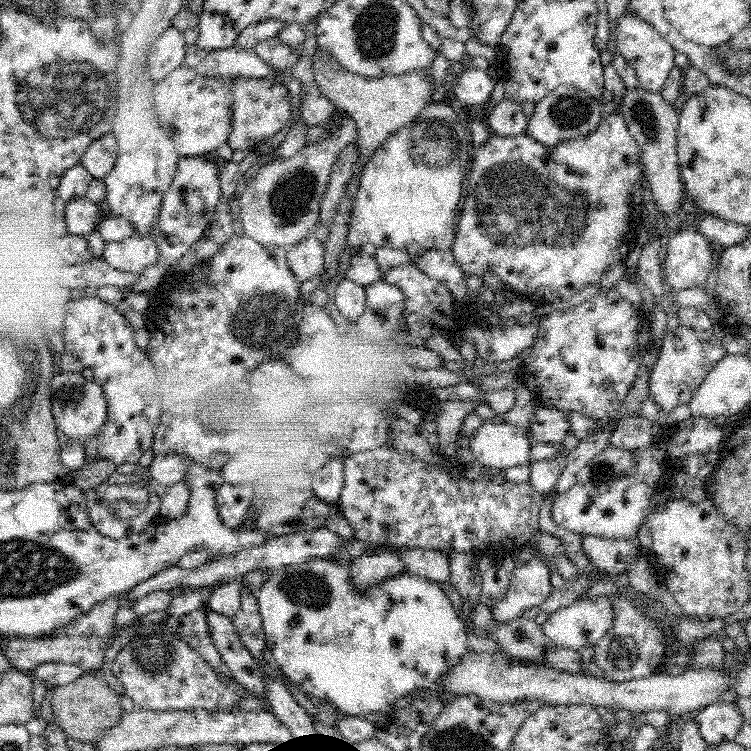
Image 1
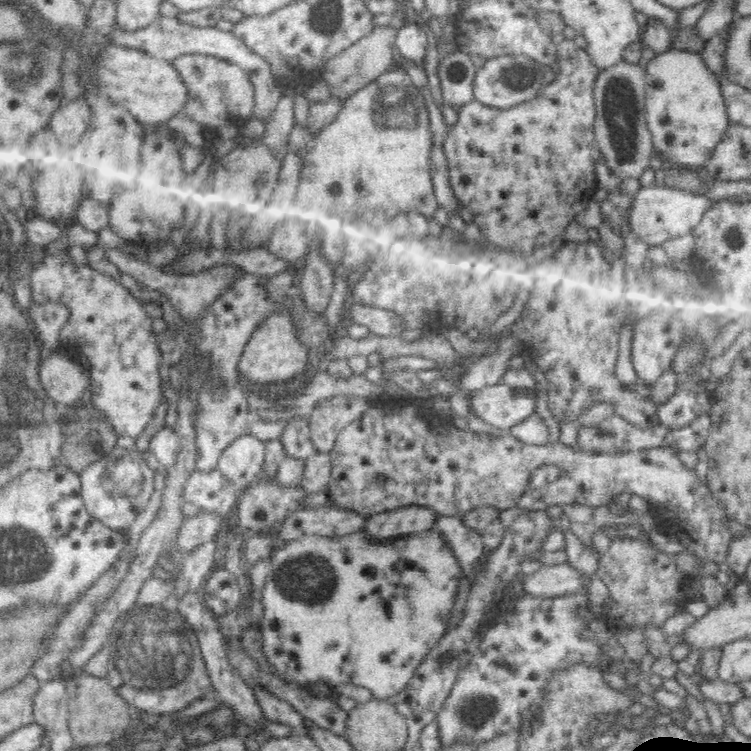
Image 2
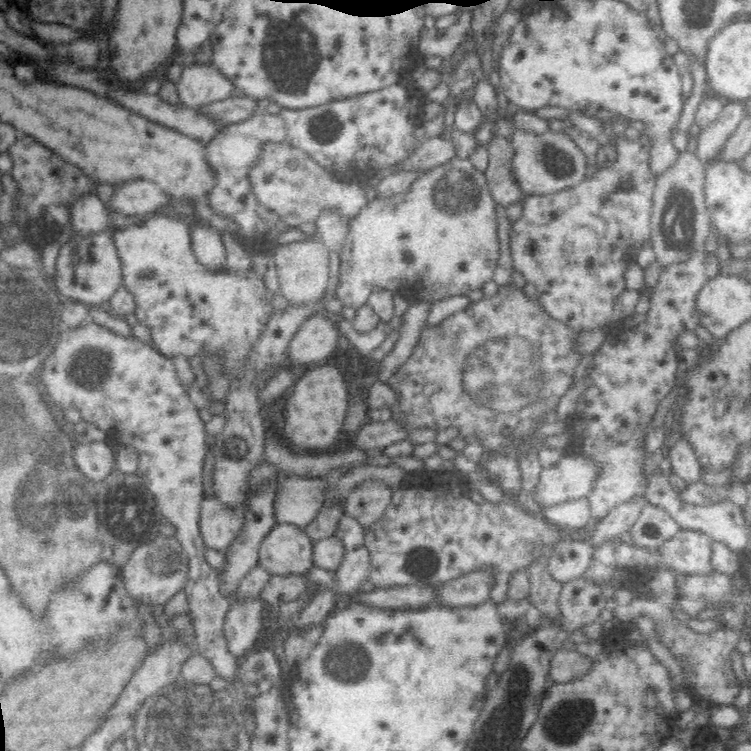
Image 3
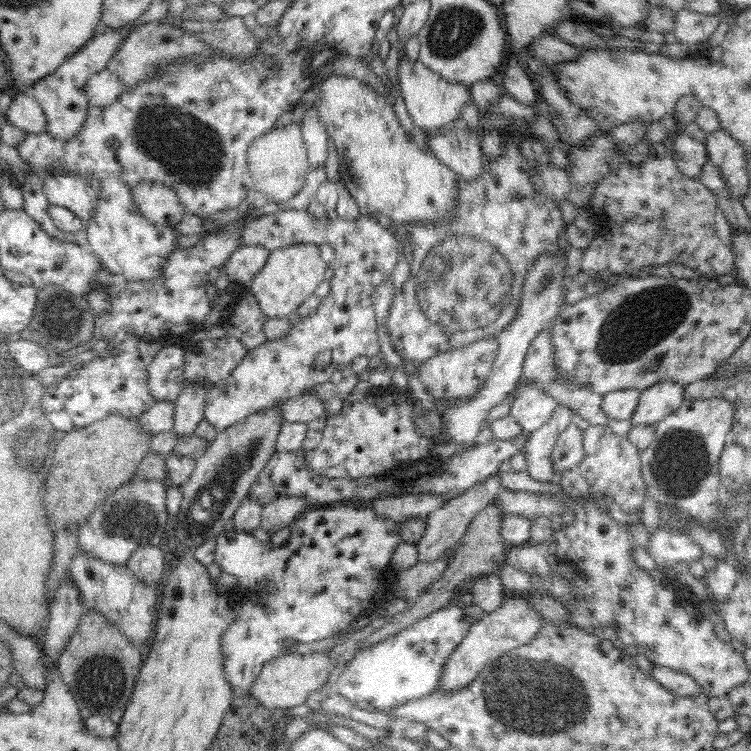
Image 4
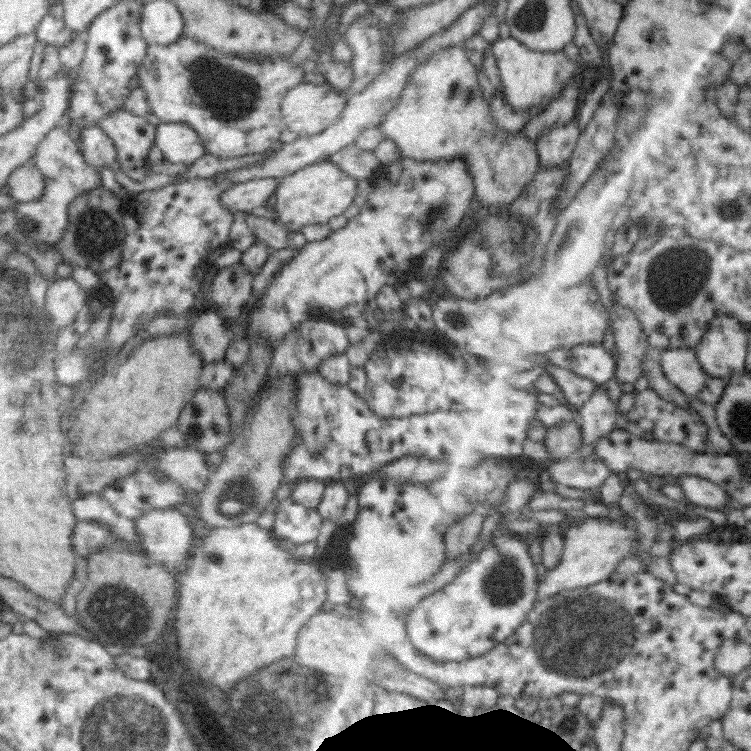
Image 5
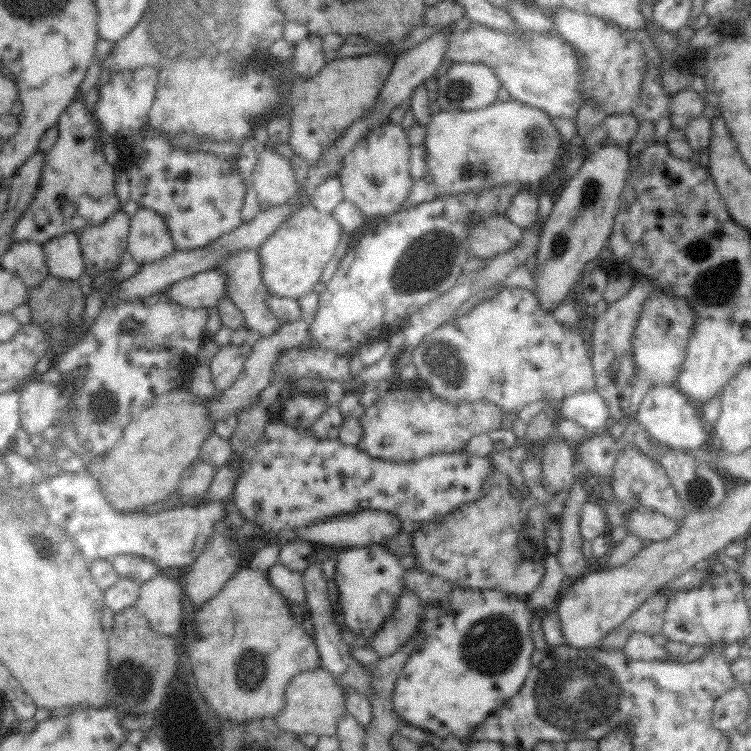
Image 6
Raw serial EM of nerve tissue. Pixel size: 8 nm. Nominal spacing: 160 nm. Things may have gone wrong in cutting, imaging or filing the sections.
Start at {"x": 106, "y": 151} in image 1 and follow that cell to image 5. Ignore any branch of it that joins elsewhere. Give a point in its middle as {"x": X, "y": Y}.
{"x": 162, "y": 23}

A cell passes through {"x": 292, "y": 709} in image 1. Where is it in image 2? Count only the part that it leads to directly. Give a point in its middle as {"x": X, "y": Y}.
{"x": 335, "y": 748}

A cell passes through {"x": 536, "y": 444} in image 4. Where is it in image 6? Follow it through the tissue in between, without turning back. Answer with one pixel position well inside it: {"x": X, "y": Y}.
{"x": 574, "y": 562}

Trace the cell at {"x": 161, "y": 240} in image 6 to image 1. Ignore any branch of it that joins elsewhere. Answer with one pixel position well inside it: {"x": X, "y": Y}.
{"x": 187, "y": 210}

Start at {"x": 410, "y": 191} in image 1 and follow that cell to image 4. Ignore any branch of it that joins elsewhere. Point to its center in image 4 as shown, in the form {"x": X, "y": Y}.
{"x": 428, "y": 100}

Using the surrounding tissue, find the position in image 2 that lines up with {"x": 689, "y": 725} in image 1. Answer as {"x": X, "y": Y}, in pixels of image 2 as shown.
{"x": 705, "y": 680}

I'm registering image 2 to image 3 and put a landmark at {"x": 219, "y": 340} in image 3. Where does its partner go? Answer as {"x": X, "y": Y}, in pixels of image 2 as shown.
{"x": 175, "y": 248}

